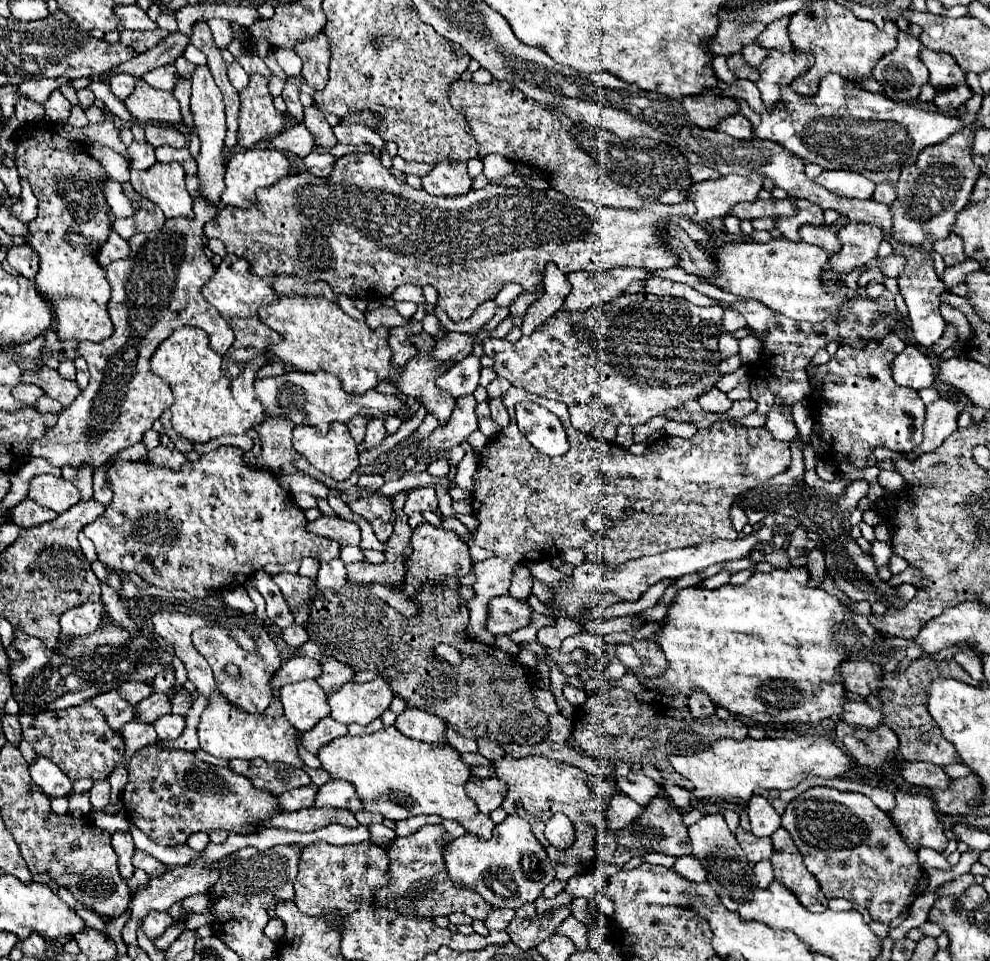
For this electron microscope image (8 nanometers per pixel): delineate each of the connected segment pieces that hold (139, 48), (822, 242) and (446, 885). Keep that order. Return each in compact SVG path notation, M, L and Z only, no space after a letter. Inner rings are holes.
M154 29L154 31L122 31L120 33L120 41L126 43L128 47L134 47L136 53L144 53L152 47L156 47L156 43L160 43L160 39L166 39L170 35L170 31L164 29Z
M822 225L822 227L802 227L800 239L804 243L816 245L816 247L828 251L828 255L836 255L836 251L840 251L840 241L838 241L836 233L826 225Z
M426 825L420 831L396 839L390 849L390 885L388 887L378 887L376 889L376 899L384 905L388 901L388 907L396 907L400 911L416 911L420 917L434 919L438 915L450 915L450 913L464 913L472 919L484 919L488 911L492 911L492 905L484 903L476 891L468 889L456 889L448 877L448 871L442 861L442 843L440 839L444 837L444 829L438 825Z

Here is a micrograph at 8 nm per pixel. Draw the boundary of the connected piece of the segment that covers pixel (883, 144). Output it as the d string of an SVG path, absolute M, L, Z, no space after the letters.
M828 73L818 89L818 95L804 99L790 87L782 87L782 97L778 105L768 113L760 101L760 91L756 83L748 79L734 81L728 91L722 91L732 99L744 99L748 105L760 113L762 123L754 129L760 139L770 139L780 143L784 149L800 155L808 163L816 163L822 169L846 169L856 171L876 185L888 183L896 189L898 175L902 167L916 163L918 153L928 147L948 139L952 133L964 129L956 117L946 117L940 113L928 113L916 109L904 101L892 101L884 95L874 95L862 87L846 83L840 75Z

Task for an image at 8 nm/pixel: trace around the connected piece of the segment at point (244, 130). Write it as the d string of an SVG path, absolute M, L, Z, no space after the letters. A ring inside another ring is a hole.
M250 75L248 87L244 87L240 95L240 117L238 117L238 143L246 149L254 147L256 143L278 135L286 123L288 117L280 115L274 109L272 95L268 91L268 81L264 75Z

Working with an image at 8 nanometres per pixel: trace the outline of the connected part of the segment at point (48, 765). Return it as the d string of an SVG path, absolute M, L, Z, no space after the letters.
M38 757L36 763L30 765L30 775L50 799L68 797L72 793L72 781L52 761L44 757Z

